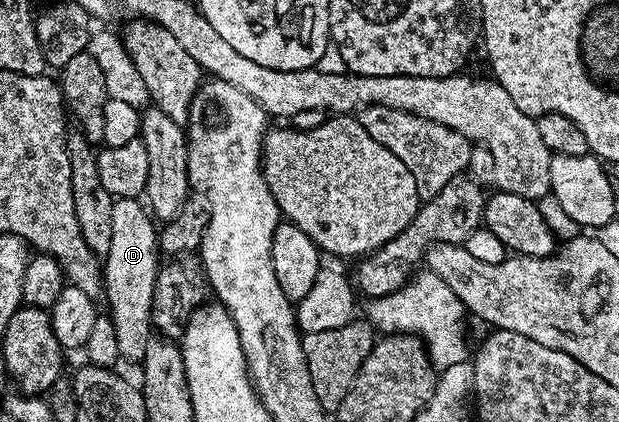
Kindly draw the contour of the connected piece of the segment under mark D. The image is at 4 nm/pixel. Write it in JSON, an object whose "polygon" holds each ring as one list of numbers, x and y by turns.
{"polygon":[[138,198,116,199,113,237,109,240,109,253,102,264,105,303,111,306,109,316,116,329,117,349,124,360,135,364,143,360,145,345,149,345,153,337,151,306,154,283,161,266,157,227,154,225,148,208]]}

